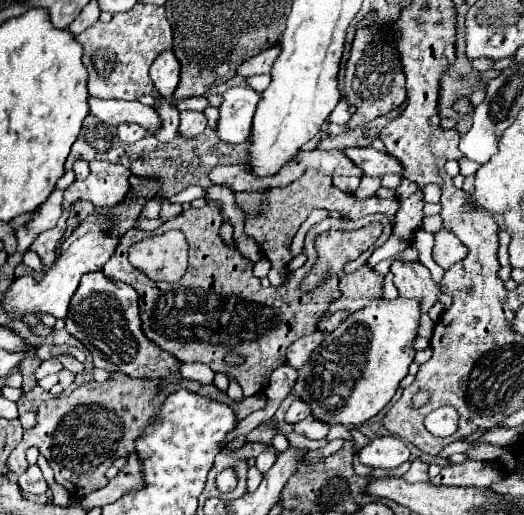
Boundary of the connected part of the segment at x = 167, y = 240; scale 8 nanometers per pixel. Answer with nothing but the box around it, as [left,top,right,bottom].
[128,230,188,282]

